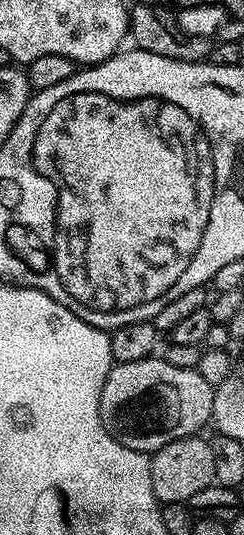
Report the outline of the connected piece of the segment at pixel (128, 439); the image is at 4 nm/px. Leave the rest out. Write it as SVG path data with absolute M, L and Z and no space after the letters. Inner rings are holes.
M157 355L139 359L135 363L114 364L103 383L101 418L107 432L116 441L123 443L123 447L152 455L167 443L200 434L201 428L212 422L214 392L214 386L209 385L196 369L171 367L171 363L161 360Z

